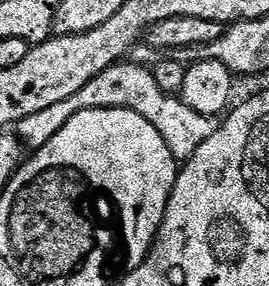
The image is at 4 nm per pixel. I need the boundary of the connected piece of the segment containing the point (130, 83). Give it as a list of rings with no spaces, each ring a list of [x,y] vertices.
[[[121,63],[102,71],[102,75],[94,75],[94,79],[90,79],[90,83],[86,83],[86,87],[82,87],[82,90],[76,92],[70,99],[54,103],[53,106],[18,121],[17,136],[29,150],[38,151],[48,145],[50,139],[74,115],[86,109],[133,109],[138,115],[142,115],[142,119],[146,119],[146,123],[154,123],[158,135],[166,139],[170,151],[180,163],[189,161],[194,151],[198,151],[198,147],[202,147],[202,143],[206,143],[206,139],[210,139],[210,135],[214,135],[218,128],[217,118],[194,111],[194,107],[186,104],[177,94],[162,91],[162,87],[158,87],[157,81],[154,80],[149,66]]]

